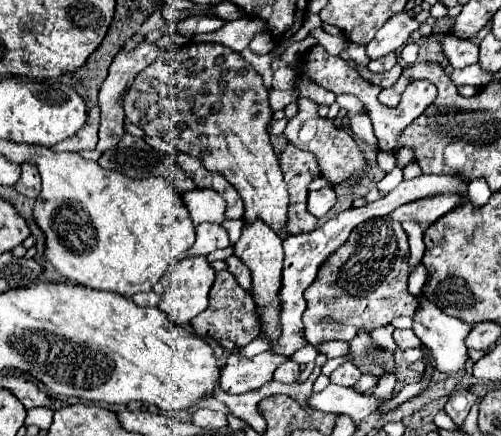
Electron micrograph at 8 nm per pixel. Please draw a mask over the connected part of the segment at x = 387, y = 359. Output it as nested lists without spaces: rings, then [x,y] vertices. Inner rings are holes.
[[[368,332],[358,334],[358,338],[354,338],[350,342],[350,354],[356,356],[354,364],[362,370],[362,374],[372,374],[376,378],[380,378],[380,374],[384,372],[384,368],[388,368],[390,372],[394,372],[394,358],[382,350],[378,350]],[[382,364],[382,366],[380,366]]]

